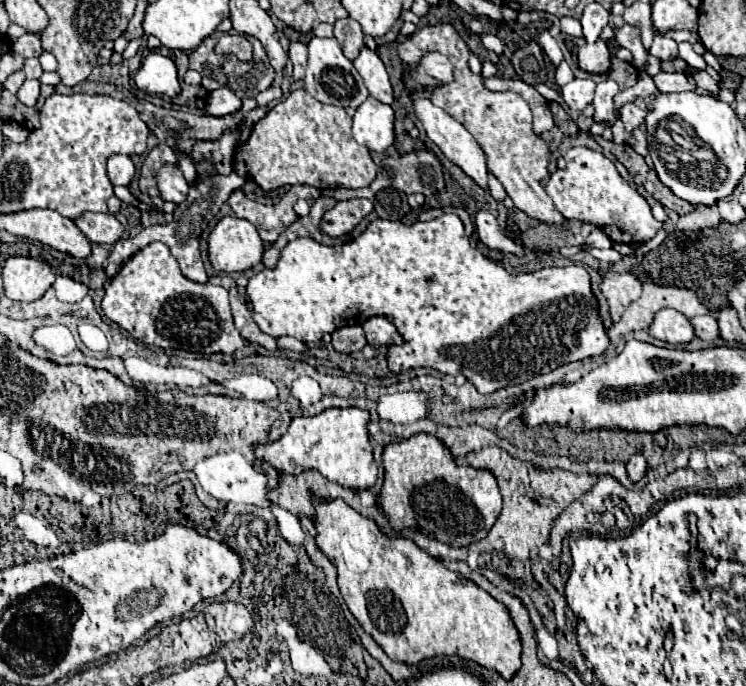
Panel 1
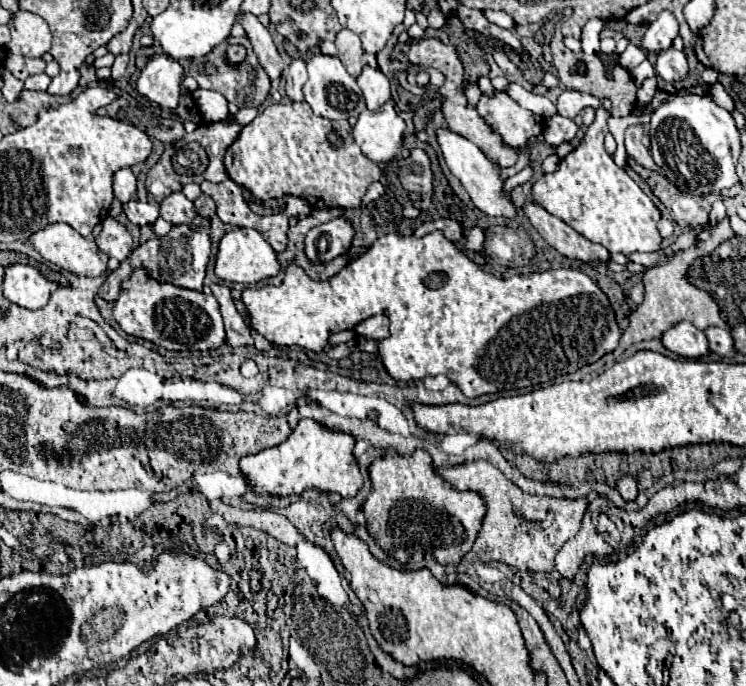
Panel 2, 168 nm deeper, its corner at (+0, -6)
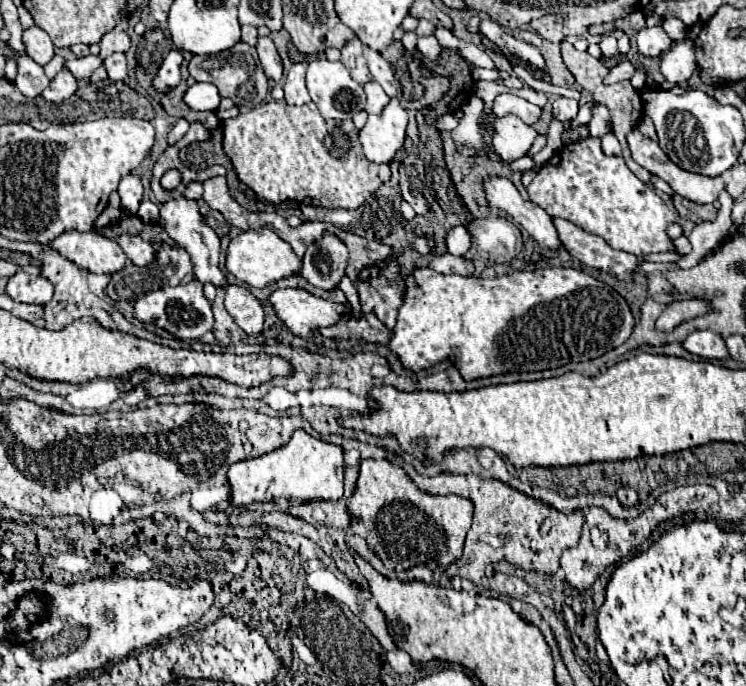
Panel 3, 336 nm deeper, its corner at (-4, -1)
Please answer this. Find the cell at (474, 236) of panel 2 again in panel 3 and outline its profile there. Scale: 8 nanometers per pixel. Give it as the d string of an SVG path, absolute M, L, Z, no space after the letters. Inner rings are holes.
M454 227L446 233L446 249L450 255L464 255L470 249L470 235L466 227Z

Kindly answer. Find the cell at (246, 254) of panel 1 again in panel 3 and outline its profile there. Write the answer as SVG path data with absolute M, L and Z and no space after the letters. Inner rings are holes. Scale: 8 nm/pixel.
M262 227L254 231L244 231L230 241L230 247L226 253L226 269L240 281L248 283L250 287L262 289L274 281L296 275L302 269L302 261L296 257L296 253L286 241L282 241L274 231Z

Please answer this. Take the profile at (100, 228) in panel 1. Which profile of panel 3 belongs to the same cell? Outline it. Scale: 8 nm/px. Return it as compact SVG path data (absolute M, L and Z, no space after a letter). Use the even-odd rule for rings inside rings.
M122 235L122 237L118 237L116 241L118 241L118 245L124 249L126 257L128 257L134 265L146 267L146 265L154 263L154 259L156 259L156 249L154 249L150 243L146 243L142 237Z

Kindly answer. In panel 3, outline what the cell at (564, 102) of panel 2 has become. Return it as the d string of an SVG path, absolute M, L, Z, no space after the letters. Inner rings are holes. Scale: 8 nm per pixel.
M558 97L552 103L552 117L562 121L562 123L570 123L578 113L578 101L574 99L566 99L566 97Z

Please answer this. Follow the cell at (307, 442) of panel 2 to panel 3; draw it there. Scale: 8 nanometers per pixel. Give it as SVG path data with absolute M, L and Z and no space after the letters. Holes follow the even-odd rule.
M296 429L286 447L256 459L238 461L226 473L230 501L234 507L246 507L254 501L336 501L342 497L344 451L338 445L314 439L304 429Z

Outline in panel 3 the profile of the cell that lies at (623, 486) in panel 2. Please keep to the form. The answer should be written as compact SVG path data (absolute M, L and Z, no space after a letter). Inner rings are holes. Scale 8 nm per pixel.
M622 487L622 489L618 489L616 497L618 497L618 501L620 501L620 505L622 505L624 509L636 505L636 501L638 501L638 495L636 495L634 489L630 489L630 487Z

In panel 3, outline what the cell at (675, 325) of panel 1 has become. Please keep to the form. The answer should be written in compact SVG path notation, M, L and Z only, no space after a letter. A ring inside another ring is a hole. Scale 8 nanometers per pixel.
M696 331L682 345L686 351L690 351L702 359L724 361L728 357L728 349L726 349L724 339L716 333L710 333L710 331Z

